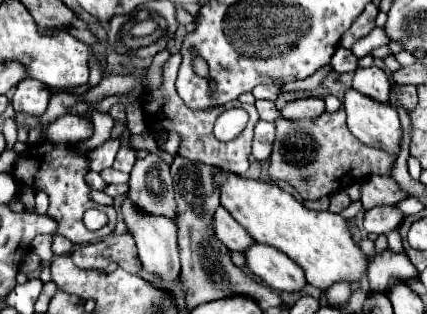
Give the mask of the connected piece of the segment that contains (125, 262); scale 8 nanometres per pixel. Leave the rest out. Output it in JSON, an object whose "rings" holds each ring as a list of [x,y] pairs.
{"rings":[[[109,235],[99,243],[81,245],[71,253],[71,259],[79,267],[105,269],[109,263],[117,263],[123,271],[139,273],[139,257],[135,255],[135,241],[131,235]]]}

